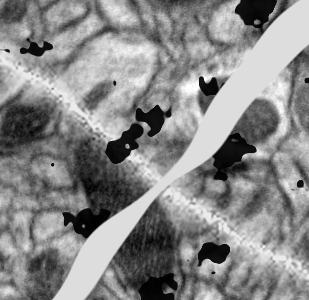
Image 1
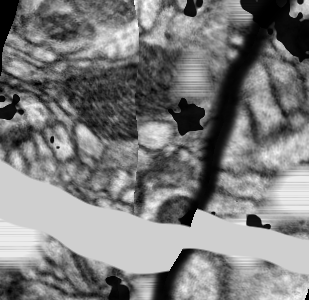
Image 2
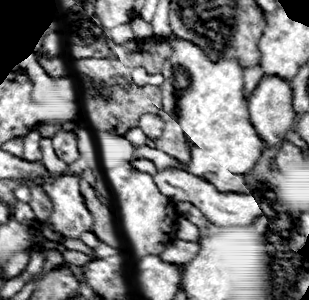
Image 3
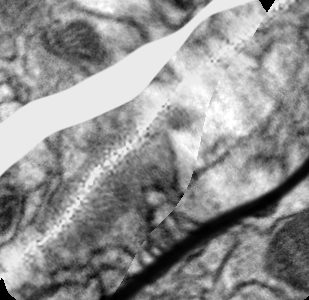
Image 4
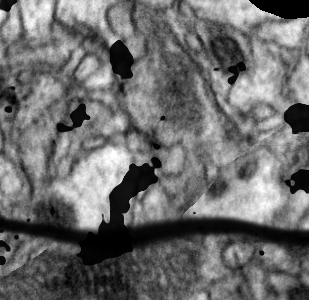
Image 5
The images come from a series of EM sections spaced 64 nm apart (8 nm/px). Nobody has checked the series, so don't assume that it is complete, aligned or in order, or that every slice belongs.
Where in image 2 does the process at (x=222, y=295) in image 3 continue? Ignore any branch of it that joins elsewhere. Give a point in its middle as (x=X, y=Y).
(x=190, y=281)

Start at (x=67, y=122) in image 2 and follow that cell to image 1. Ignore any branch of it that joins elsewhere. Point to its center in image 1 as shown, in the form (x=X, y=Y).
(x=185, y=296)

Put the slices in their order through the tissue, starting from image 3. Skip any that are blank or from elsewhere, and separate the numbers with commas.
3, 5, 4, 1, 2

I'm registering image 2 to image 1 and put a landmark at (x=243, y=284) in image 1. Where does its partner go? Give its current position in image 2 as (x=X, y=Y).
(x=37, y=156)

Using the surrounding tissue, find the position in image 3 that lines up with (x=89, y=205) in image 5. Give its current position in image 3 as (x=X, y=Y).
(x=132, y=219)

